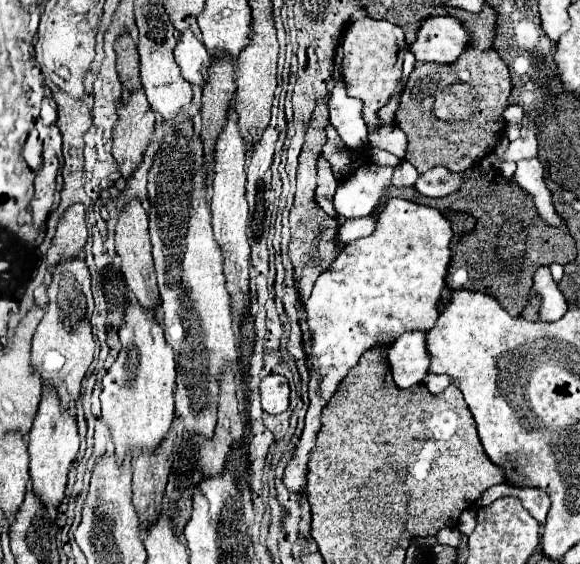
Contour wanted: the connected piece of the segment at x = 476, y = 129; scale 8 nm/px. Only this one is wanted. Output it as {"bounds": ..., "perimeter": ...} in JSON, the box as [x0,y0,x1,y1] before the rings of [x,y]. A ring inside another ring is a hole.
{"bounds":[395,47,511,175],"perimeter":[[[471,47],[451,65],[419,63],[409,75],[409,81],[405,85],[405,91],[401,95],[401,103],[395,115],[397,127],[407,135],[405,161],[415,165],[419,175],[423,175],[425,171],[437,165],[447,167],[451,173],[459,173],[473,167],[477,161],[481,161],[495,149],[495,139],[505,129],[503,109],[509,105],[507,101],[509,93],[511,93],[509,69],[501,61],[495,49],[479,51]],[[455,83],[467,83],[475,91],[477,99],[481,101],[481,111],[473,113],[469,119],[447,123],[435,117],[433,101],[439,91]]]}

